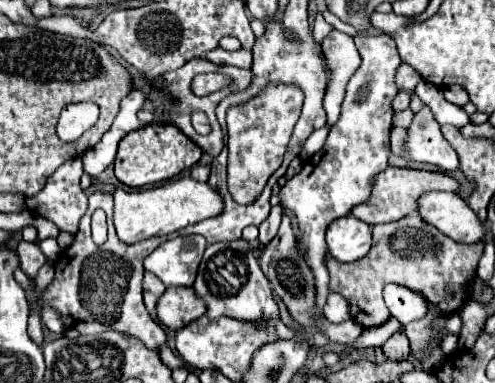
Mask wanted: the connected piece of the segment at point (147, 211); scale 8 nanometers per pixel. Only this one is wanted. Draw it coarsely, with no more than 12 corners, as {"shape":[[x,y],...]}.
{"shape":[[191,176],[117,188],[113,224],[135,244],[213,218],[223,208]]}

